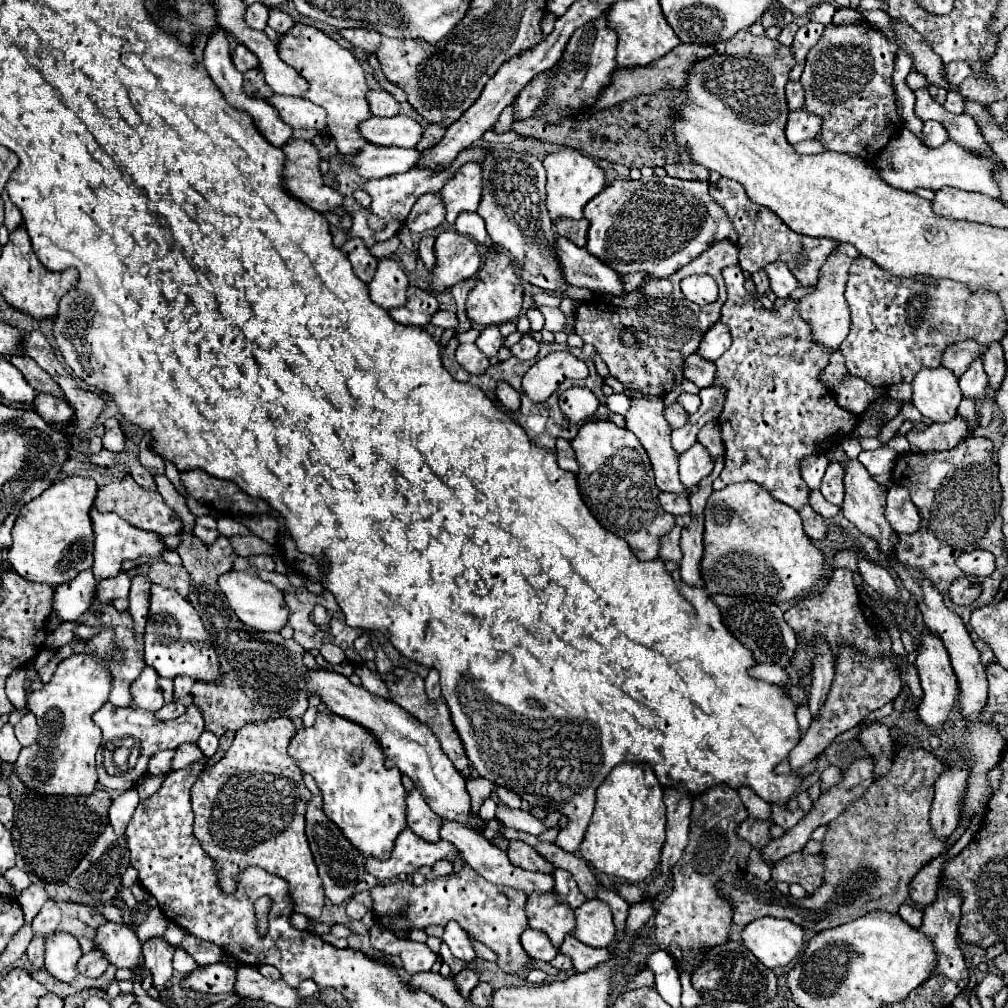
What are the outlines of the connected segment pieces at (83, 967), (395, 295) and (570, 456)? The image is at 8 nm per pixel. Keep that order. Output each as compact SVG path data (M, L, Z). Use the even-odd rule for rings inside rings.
M96 950L88 952L88 956L82 956L78 960L78 972L88 978L98 978L106 968L108 968L108 960L104 960L104 956Z
M390 258L380 260L376 274L368 284L370 300L382 306L384 310L398 308L406 304L406 288L408 288L408 278L400 268L400 264Z
M564 438L556 440L556 454L558 454L558 466L576 474L578 472L578 462L574 458L574 450L570 448L570 442Z

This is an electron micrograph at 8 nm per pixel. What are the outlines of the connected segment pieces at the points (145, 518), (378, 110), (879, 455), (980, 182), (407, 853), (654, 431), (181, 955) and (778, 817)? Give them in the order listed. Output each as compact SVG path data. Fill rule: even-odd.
M126 476L122 478L122 482L112 482L104 488L98 490L96 494L96 500L94 500L94 506L100 510L100 512L116 512L118 516L122 516L124 520L128 520L130 524L134 524L136 528L142 528L142 530L152 530L156 532L158 536L168 536L168 534L178 534L182 532L182 522L178 520L178 516L164 504L162 496L158 492L146 492L142 490L132 476Z
M368 90L368 104L374 116L396 116L400 110L400 104L384 90Z
M884 446L880 450L870 450L870 452L860 452L858 454L858 462L868 470L870 476L890 472L896 458L898 458L898 452L888 448L888 446Z
M902 128L884 148L884 152L878 158L878 164L886 168L886 170L876 170L880 178L890 186L906 192L914 192L916 188L938 190L942 186L952 186L966 192L980 192L994 200L1000 200L1000 188L994 180L994 172L998 166L992 160L988 160L984 154L968 152L966 148L956 146L952 140L944 142L938 148L926 148L918 136Z
M404 828L404 832L400 832L400 838L396 838L392 856L388 860L368 858L364 862L364 870L382 882L392 880L400 874L412 874L420 866L434 866L434 862L438 860L448 860L454 864L456 856L456 846L448 844L446 840L426 842L410 828Z
M634 390L630 400L632 400L632 406L624 414L626 430L630 430L640 440L644 450L648 452L648 458L650 458L650 464L652 464L652 470L654 470L654 478L656 478L656 486L664 492L686 492L684 484L678 478L678 454L674 452L674 448L670 444L672 428L666 422L666 418L662 416L662 410L664 410L662 398L650 396L650 400L646 400L646 396L642 396L638 390Z
M176 950L174 952L174 970L180 972L180 974L188 974L188 972L194 972L196 968L200 968L184 950Z
M772 804L772 822L774 824L778 824L780 828L784 828L784 830L788 830L788 828L792 828L802 816L804 816L804 812L798 808L796 812L790 812L788 808L781 809L779 806Z

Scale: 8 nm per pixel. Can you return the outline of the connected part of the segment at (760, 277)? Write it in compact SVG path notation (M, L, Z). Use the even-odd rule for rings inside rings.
M754 272L752 274L752 280L754 280L754 284L756 284L756 296L764 296L766 294L766 290L770 288L768 286L768 276L766 276L766 272Z

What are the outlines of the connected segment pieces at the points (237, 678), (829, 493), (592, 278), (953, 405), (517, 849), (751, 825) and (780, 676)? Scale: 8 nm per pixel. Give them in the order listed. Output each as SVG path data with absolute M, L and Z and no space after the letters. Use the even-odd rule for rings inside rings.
M182 532L180 546L176 548L176 552L180 554L182 566L188 570L188 574L194 574L194 582L190 584L190 594L186 596L186 600L196 608L204 626L208 628L208 634L212 636L212 646L216 646L216 654L220 656L220 670L224 672L224 676L220 680L216 680L212 684L200 680L192 688L194 704L200 708L200 712L204 716L204 728L220 738L224 732L228 732L228 730L236 732L244 724L250 724L250 722L264 722L264 720L272 720L274 716L288 716L292 720L300 718L306 712L308 698L310 698L310 692L306 688L306 670L308 668L302 662L302 654L306 654L306 650L300 644L296 644L296 640L292 640L292 638L284 640L276 632L268 634L268 632L256 632L256 630L248 628L230 610L230 606L224 598L224 592L218 586L218 578L232 568L232 562L236 558L236 552L232 550L228 538L220 536L216 542L204 544L194 534Z
M830 462L826 468L826 474L824 474L820 492L828 502L832 502L836 506L842 506L842 498L844 498L842 478L844 478L844 468L838 462Z
M558 236L556 254L560 256L560 266L564 268L564 280L568 280L568 284L612 296L620 296L624 292L618 274L604 262L596 260L596 256L586 248L578 248L570 240Z
M948 368L920 370L912 380L912 404L932 422L948 422L962 400L958 378Z
M512 840L508 842L508 860L518 866L518 868L526 868L532 872L554 872L552 864L548 860L544 860L540 854L536 854L536 850L520 840Z
M746 820L738 826L738 836L748 840L752 846L756 846L756 840L760 840L760 850L772 841L768 830L770 830L772 822L756 822L756 820Z
M756 664L750 674L754 678L760 678L760 680L766 680L770 684L778 684L778 686L784 686L788 684L788 674L784 668L776 666L776 664Z

